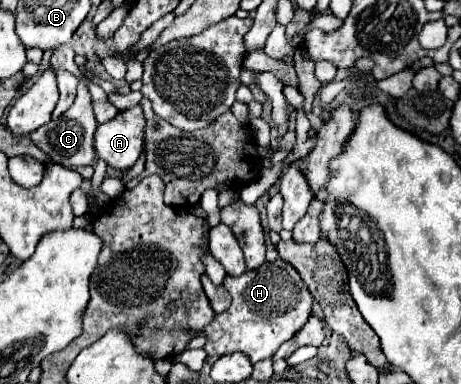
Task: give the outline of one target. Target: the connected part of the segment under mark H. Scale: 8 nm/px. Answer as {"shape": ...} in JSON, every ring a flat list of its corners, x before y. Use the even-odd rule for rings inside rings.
{"shape":[[280,258,276,262,264,262,258,270,244,272,238,278,226,276,224,286,228,286,232,296,230,308,216,314,214,320,200,332,206,336,204,350,212,358,242,352,254,364,274,356,278,346,290,340,290,336,294,336,294,332,298,332,312,314,312,294,308,292,300,274]]}

